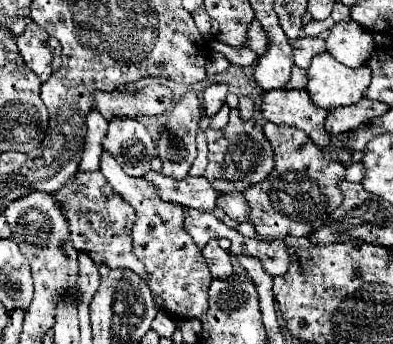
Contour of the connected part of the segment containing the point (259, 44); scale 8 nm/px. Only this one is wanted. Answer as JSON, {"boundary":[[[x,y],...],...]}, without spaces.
{"boundary":[[[254,19],[252,25],[250,25],[250,29],[248,29],[248,47],[250,47],[254,53],[262,55],[262,53],[266,53],[266,45],[268,45],[268,43],[270,43],[270,39],[266,37],[266,31],[262,29],[260,21]]]}

